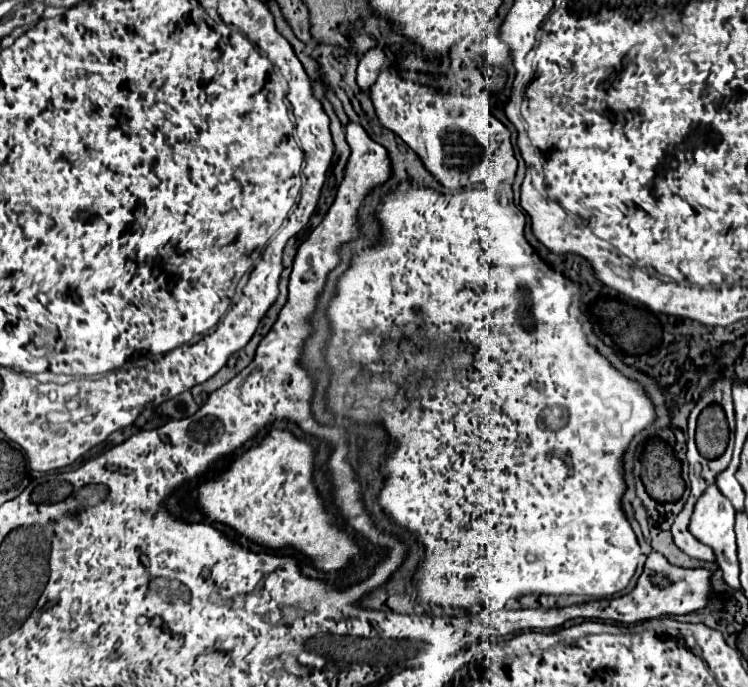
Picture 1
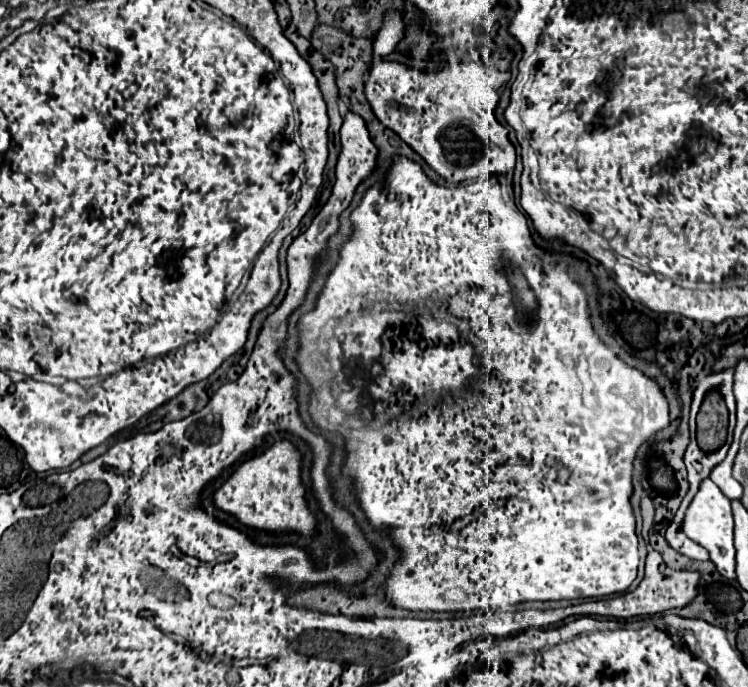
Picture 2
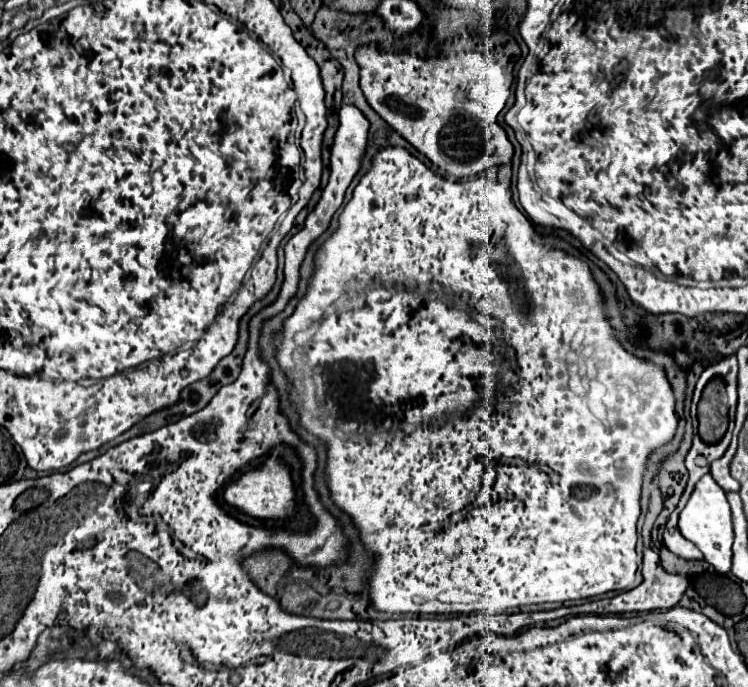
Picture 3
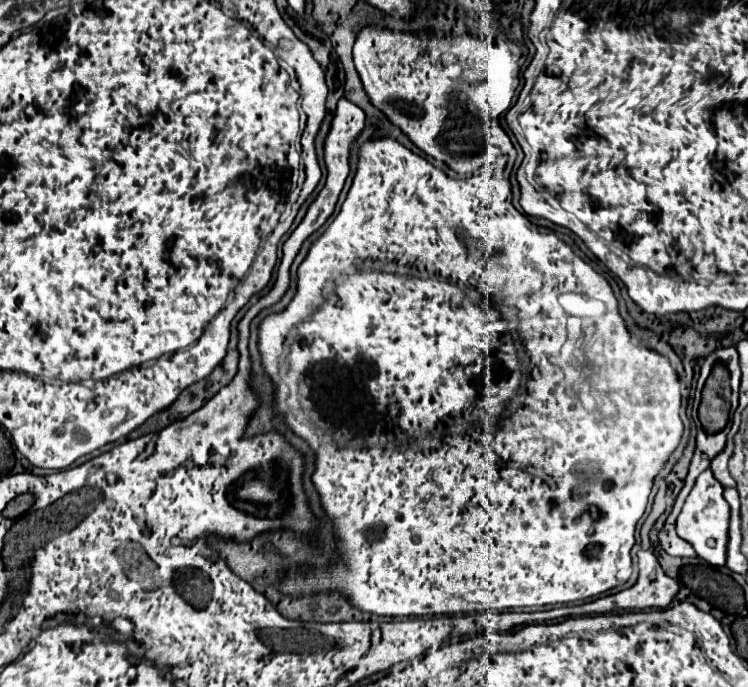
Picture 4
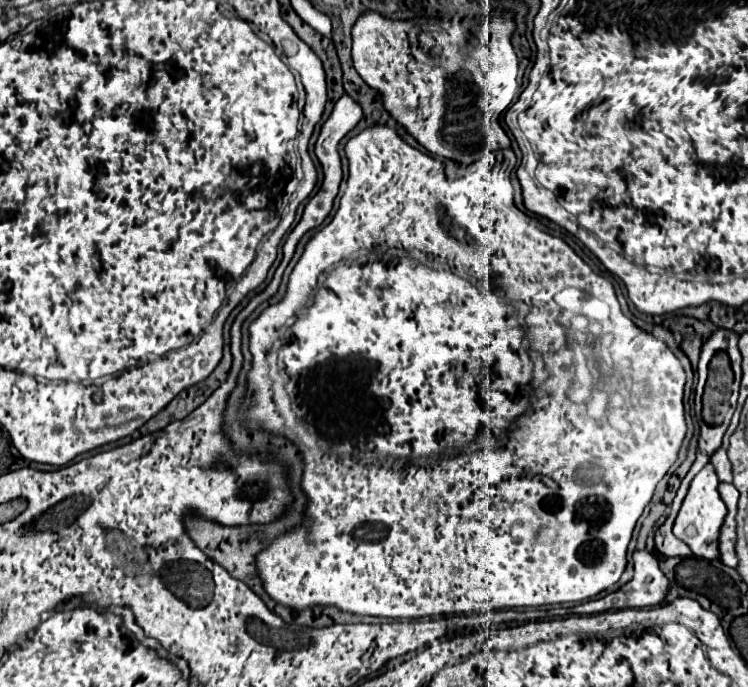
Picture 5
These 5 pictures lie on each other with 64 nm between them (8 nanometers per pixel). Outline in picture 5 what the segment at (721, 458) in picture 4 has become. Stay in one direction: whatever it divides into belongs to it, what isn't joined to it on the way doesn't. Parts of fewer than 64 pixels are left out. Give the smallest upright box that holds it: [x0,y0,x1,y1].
[710,448,732,482]

